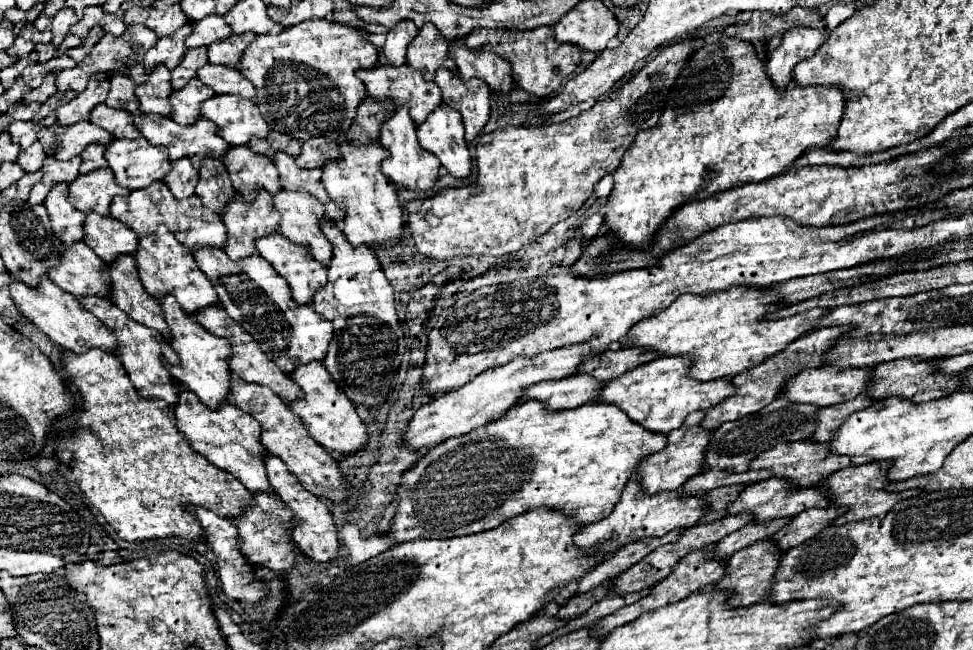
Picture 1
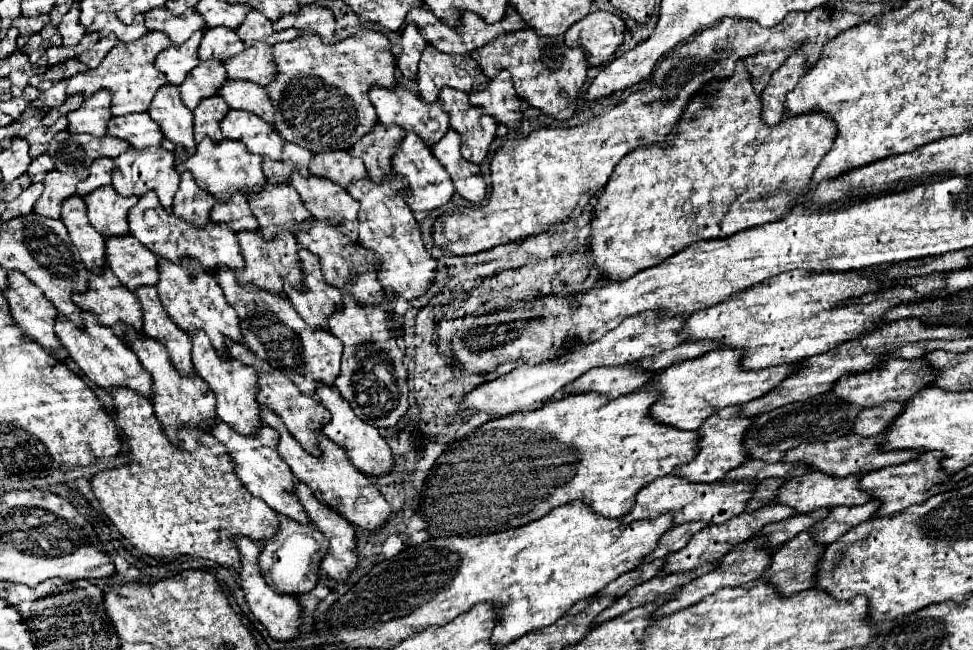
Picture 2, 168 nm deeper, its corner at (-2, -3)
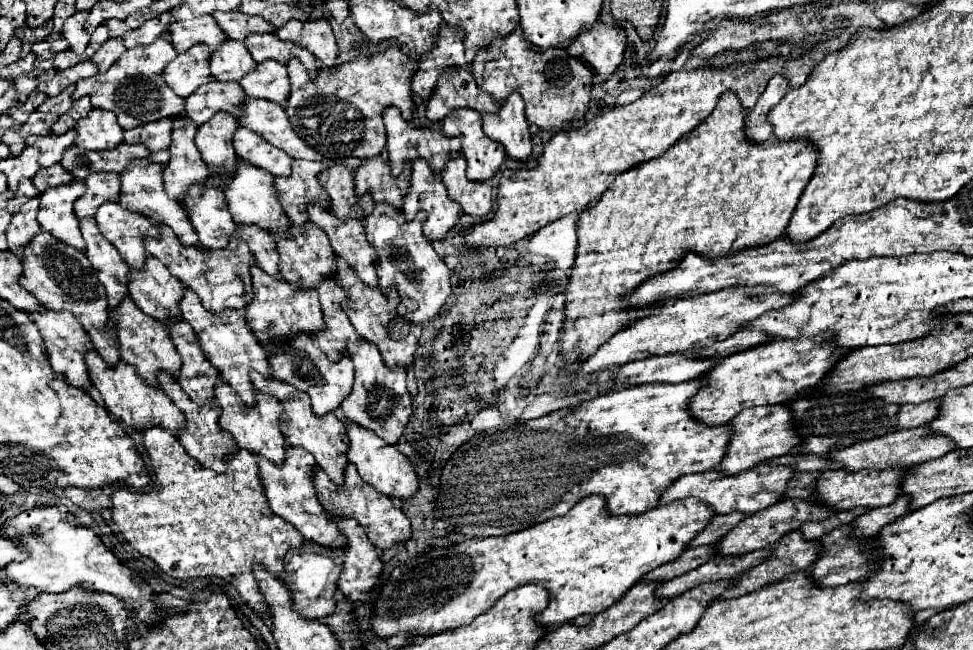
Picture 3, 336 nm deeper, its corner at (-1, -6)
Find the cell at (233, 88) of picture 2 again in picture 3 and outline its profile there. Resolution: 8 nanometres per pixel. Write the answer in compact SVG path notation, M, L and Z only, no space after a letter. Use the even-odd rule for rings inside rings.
M246 98L242 110L244 114L240 116L240 126L260 134L272 146L284 150L292 158L322 160L322 156L310 146L306 146L306 142L294 132L282 106L276 106L274 102L266 100Z

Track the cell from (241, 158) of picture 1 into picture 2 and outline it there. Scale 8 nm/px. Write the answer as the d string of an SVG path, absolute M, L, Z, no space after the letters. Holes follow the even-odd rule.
M265 181L263 189L249 193L247 199L265 239L275 237L279 231L295 233L295 225L311 217L289 183Z

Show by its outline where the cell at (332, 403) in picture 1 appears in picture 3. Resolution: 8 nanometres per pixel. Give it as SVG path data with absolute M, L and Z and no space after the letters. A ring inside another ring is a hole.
M346 424L346 430L348 430L348 438L350 438L348 460L352 464L356 464L358 474L362 476L364 482L372 484L374 490L378 490L380 494L390 496L390 498L400 498L400 500L408 500L418 492L418 488L420 488L418 476L414 472L414 466L408 462L408 458L402 452L398 452L394 446L386 444L380 436L376 436L374 432L370 432L366 428Z

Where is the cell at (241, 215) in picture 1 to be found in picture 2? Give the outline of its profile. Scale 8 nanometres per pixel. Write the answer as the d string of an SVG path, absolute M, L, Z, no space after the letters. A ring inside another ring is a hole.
M239 231L237 241L241 245L243 257L245 257L245 267L241 271L235 271L235 277L241 285L253 283L261 289L267 289L271 293L283 293L283 277L289 277L289 281L295 285L301 281L301 267L299 267L299 257L297 257L297 241L293 233L283 231L281 235L275 235L273 239L265 239L259 231Z

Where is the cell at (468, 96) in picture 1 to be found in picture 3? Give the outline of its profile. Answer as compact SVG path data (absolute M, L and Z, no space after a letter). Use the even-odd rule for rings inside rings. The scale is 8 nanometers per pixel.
M454 110L442 122L442 130L448 136L462 136L462 154L468 162L468 180L486 182L494 178L506 160L506 150L498 142L492 142L480 122L482 114L476 110Z

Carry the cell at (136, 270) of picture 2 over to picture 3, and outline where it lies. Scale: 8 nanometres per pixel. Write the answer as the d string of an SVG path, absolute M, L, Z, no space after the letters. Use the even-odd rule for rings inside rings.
M150 256L144 270L130 272L128 288L130 298L150 318L164 322L168 314L180 314L180 298L184 298L186 288L156 258Z

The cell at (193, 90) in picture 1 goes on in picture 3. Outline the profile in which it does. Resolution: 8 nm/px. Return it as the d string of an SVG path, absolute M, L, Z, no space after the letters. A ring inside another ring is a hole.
M216 112L204 126L196 132L196 146L206 162L210 174L218 174L220 170L232 170L236 166L236 152L232 148L232 134L240 122L230 114Z

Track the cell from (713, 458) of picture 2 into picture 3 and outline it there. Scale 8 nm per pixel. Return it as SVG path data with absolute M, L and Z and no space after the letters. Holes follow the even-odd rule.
M756 406L742 410L732 422L732 440L728 444L728 452L720 464L720 472L734 476L742 470L750 470L764 460L778 458L790 454L798 444L800 438L792 434L792 412L790 406Z

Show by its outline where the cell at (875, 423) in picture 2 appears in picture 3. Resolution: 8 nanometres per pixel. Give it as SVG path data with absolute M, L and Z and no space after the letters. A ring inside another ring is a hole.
M936 400L924 404L904 404L898 412L898 428L926 426L936 416Z

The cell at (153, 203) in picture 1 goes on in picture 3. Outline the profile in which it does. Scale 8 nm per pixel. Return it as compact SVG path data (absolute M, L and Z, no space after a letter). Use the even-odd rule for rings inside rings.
M158 226L158 228L160 228L160 238L146 238L144 242L148 254L164 262L164 266L170 270L174 278L178 278L186 288L196 292L202 306L208 312L220 314L224 310L242 310L248 306L248 302L252 302L254 294L252 294L250 266L256 260L252 258L252 252L244 242L233 251L224 248L224 250L202 252L196 246L190 248L180 246L176 234L168 226Z

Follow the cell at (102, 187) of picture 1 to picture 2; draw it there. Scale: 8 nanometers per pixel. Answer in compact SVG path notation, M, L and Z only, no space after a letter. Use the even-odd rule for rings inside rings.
M111 185L99 187L89 195L83 195L87 205L89 223L101 235L125 235L129 233L127 227L127 213L137 203L137 197L123 197L113 191Z

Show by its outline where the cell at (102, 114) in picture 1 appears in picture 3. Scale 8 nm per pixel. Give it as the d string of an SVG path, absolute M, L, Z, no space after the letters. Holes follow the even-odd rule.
M162 118L132 130L124 130L126 144L144 144L150 152L160 152L170 146L172 136L172 118Z

